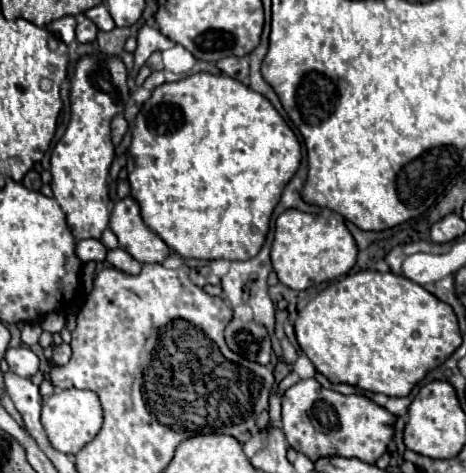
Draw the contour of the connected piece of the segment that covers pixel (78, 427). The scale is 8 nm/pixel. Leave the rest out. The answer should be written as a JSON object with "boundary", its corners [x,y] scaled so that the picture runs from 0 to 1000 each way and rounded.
{"boundary":[[[167,820],[129,825],[94,846],[86,888],[103,918],[107,939],[120,951],[129,951],[137,960],[167,960],[210,918],[210,909],[219,901],[215,846],[197,825],[167,825]]]}

